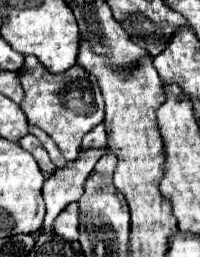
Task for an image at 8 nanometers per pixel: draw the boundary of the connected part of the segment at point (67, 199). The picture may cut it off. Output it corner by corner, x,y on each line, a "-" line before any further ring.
86,151
78,155
76,161
68,163
66,167
58,169
50,179
44,181
44,203
46,203
46,217
42,231
44,233
54,233
54,221
64,211
66,205
72,201
78,201
84,191
84,183
88,175
92,173
96,161
104,155
104,151

